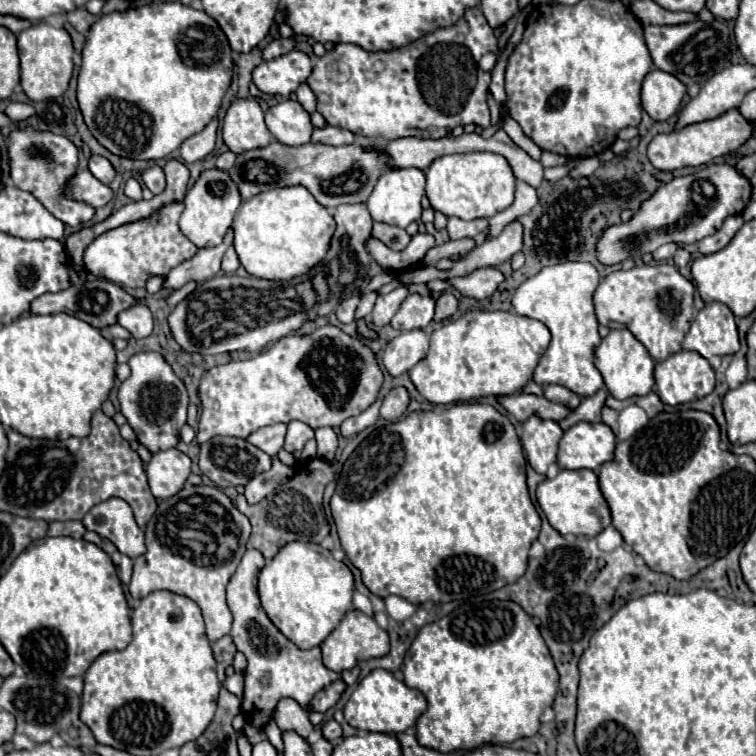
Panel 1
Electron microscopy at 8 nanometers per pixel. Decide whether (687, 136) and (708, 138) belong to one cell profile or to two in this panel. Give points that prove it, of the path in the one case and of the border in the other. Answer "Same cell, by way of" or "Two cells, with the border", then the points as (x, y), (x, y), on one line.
Same cell, by way of (699, 140)

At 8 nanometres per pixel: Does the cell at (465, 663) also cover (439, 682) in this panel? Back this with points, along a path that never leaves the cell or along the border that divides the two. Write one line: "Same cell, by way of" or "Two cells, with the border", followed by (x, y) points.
Same cell, by way of (439, 674)

